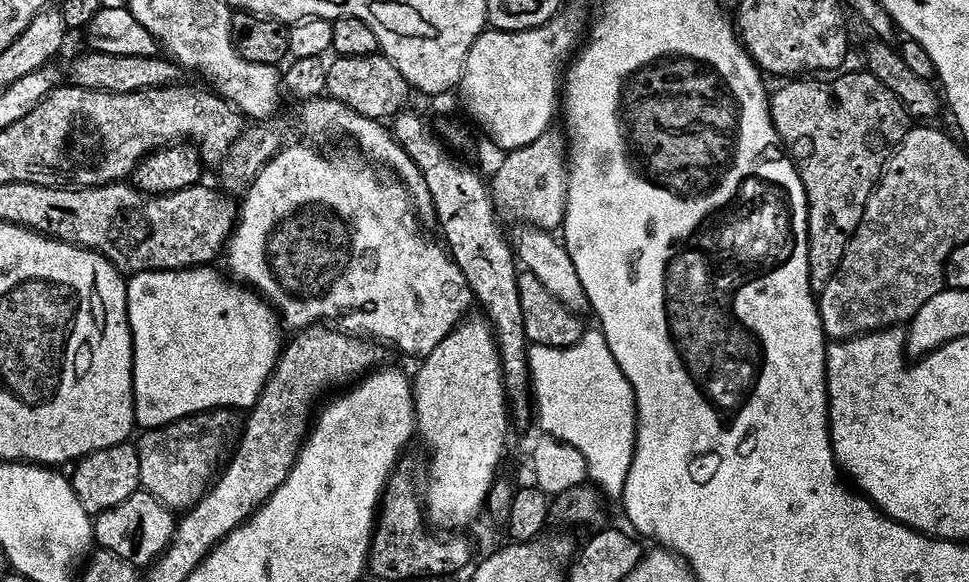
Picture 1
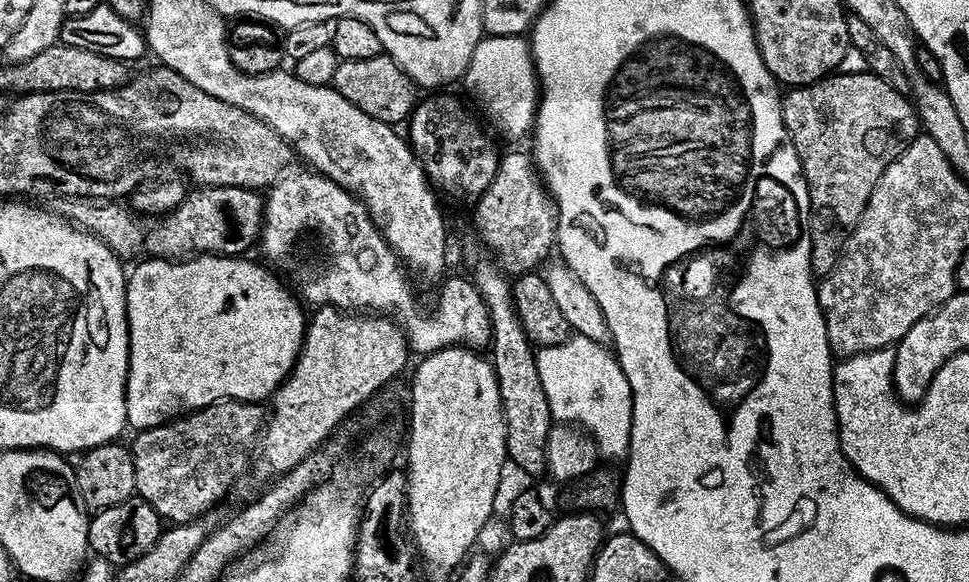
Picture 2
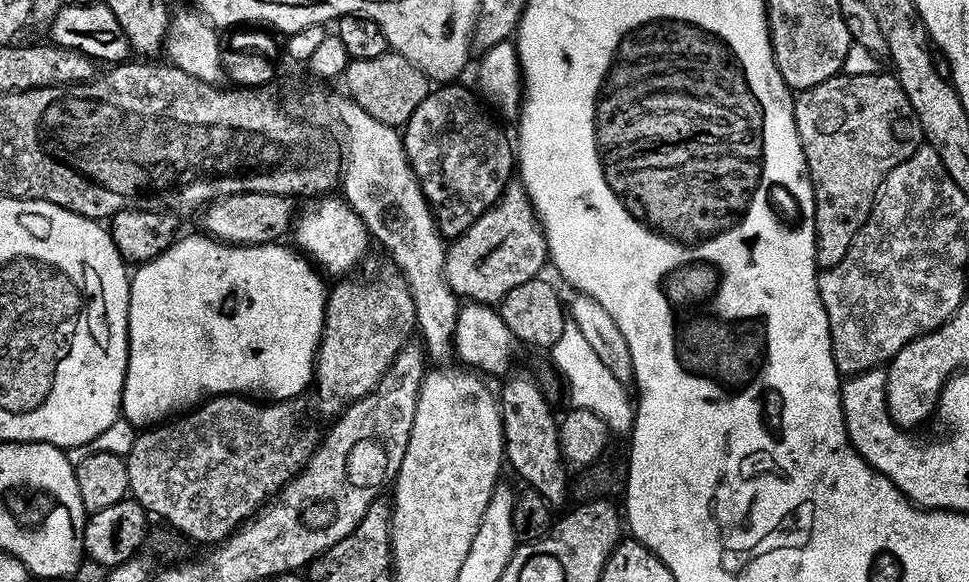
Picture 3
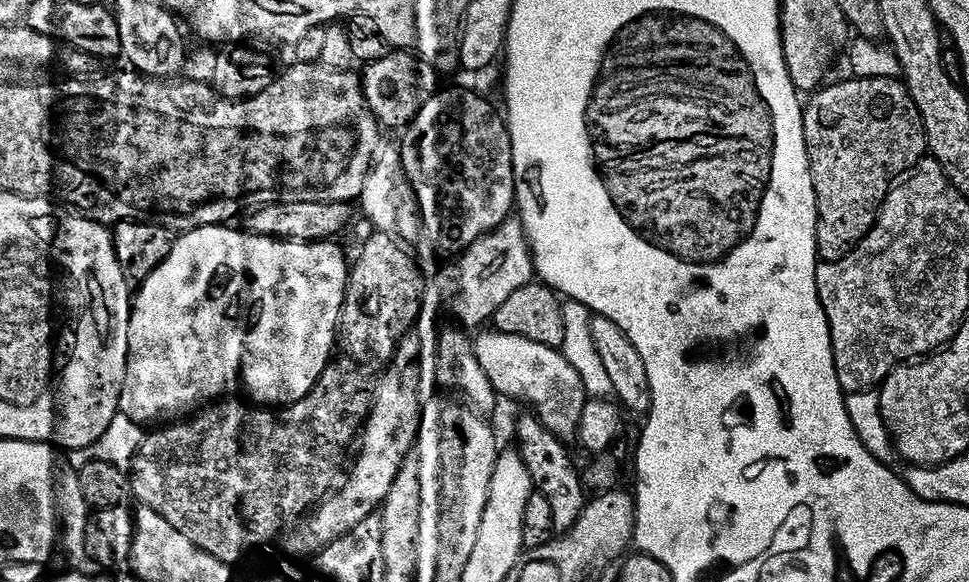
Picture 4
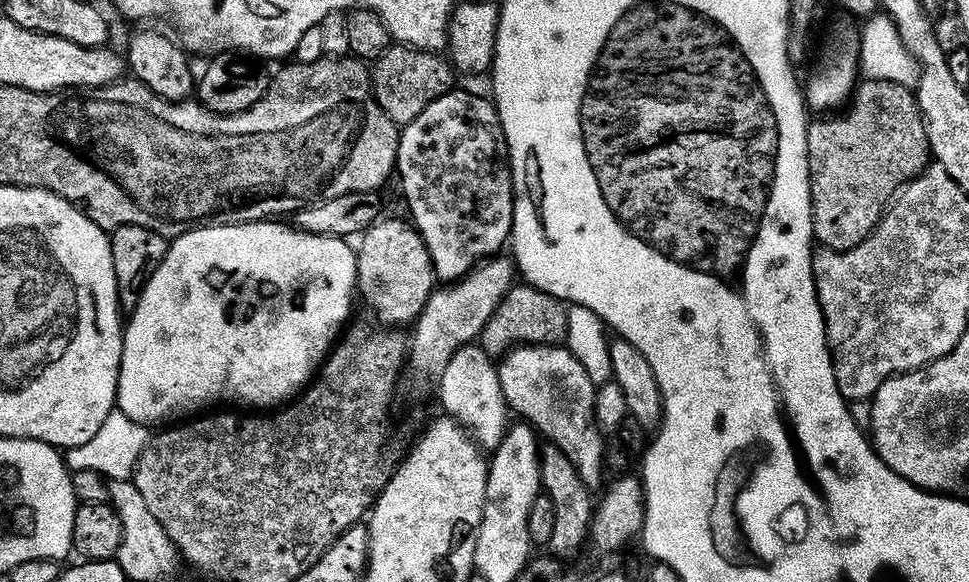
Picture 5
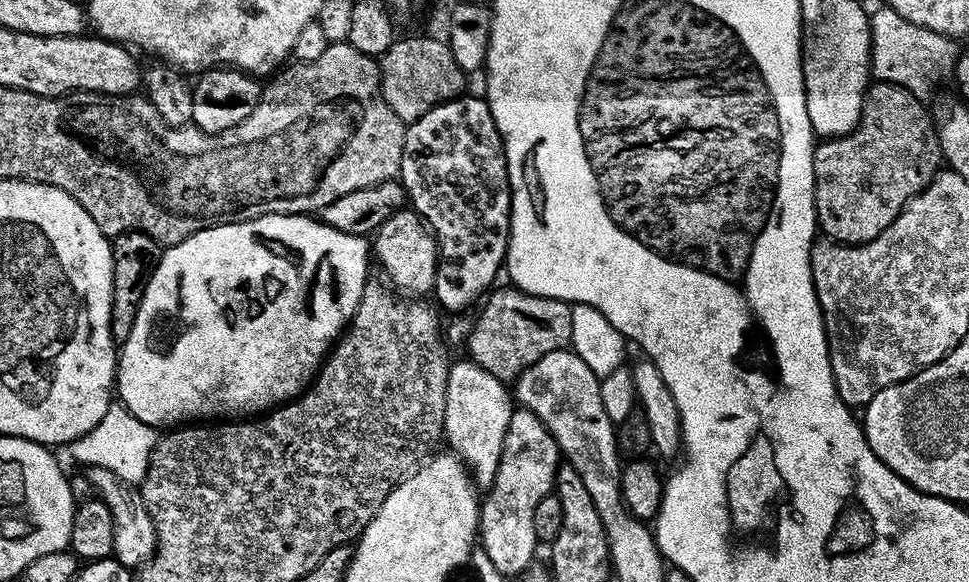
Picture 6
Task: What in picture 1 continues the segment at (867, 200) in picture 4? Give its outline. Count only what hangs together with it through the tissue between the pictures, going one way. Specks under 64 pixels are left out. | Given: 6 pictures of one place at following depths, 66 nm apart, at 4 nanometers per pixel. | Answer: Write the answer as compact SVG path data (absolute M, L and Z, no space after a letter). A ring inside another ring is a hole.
M867 70L841 71L831 78L792 78L771 93L768 113L774 130L780 135L781 145L786 149L800 175L800 181L808 203L808 281L813 293L819 294L830 282L842 262L842 254L848 239L860 224L866 202L880 180L880 171L892 151L902 142L910 127L908 112Z

